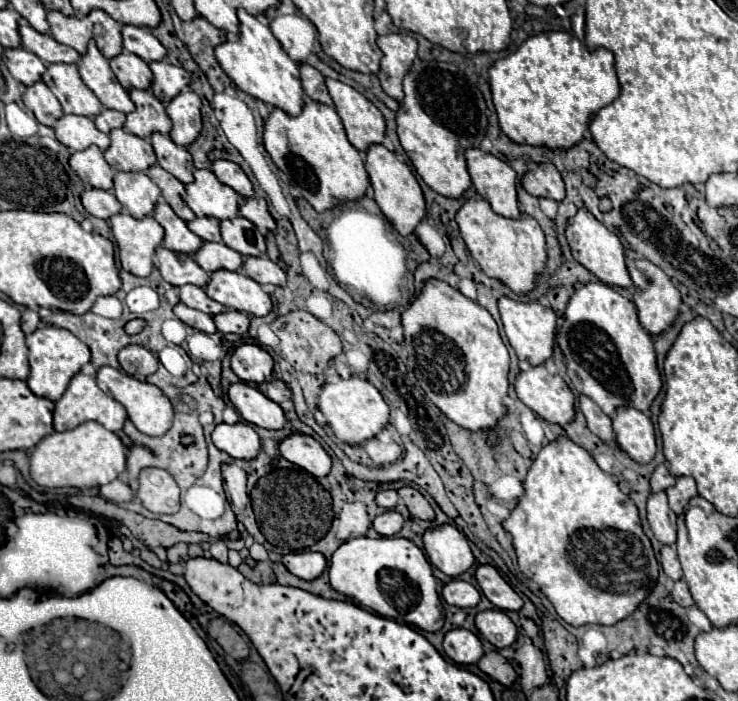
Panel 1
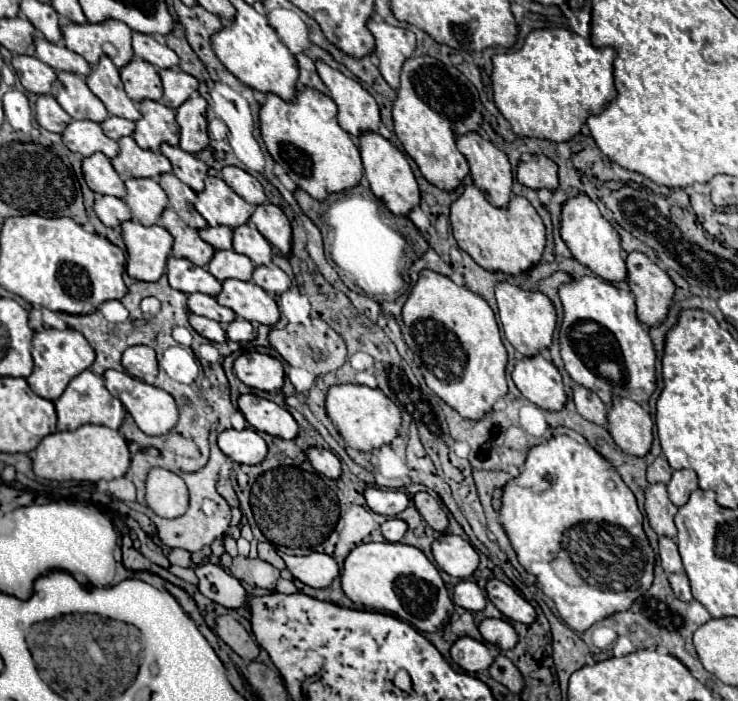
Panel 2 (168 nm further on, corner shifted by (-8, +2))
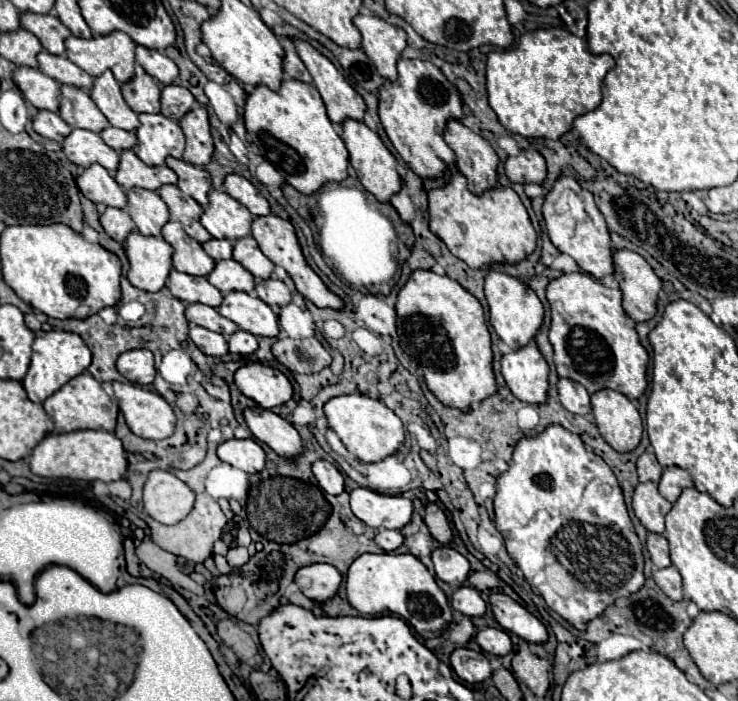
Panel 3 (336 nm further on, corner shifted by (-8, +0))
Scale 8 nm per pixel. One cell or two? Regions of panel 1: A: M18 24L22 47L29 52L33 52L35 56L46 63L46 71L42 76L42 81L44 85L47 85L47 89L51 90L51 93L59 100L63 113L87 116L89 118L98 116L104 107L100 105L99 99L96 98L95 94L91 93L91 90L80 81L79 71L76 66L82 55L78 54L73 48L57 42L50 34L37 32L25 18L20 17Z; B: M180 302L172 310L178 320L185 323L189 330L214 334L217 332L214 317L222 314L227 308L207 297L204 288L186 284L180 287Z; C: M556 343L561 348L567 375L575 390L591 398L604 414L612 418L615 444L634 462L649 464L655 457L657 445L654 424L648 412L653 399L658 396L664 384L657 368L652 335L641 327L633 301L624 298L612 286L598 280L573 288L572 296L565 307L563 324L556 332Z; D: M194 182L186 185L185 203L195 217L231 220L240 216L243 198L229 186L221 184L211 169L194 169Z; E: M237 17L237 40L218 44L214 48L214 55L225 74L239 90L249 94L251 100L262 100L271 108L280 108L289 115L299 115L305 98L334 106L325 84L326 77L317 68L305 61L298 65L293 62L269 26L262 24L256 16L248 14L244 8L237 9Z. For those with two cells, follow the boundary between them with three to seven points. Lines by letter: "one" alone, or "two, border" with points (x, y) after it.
A: two, border (46, 65), (57, 62), (75, 65)
B: two, border (180, 301), (195, 309), (209, 313), (213, 317)
C: two, border (648, 414), (631, 405), (622, 405), (612, 418)
D: one
E: two, border (298, 65), (298, 79), (305, 97)

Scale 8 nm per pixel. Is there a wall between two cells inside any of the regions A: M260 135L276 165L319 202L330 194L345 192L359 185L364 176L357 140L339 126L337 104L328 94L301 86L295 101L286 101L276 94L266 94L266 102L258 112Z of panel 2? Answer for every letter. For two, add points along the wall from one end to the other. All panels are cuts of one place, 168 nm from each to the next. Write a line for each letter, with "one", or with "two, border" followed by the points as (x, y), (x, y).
A: one

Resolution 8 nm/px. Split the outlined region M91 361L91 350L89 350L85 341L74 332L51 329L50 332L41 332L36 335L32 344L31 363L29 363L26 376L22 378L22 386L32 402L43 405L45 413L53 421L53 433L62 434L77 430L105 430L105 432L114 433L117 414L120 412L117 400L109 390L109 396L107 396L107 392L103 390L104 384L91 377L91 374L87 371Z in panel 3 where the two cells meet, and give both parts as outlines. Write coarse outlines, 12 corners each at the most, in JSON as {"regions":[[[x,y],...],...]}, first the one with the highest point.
{"regions":[[[37,334],[27,397],[42,404],[86,372],[91,350],[78,334]],[[86,371],[42,402],[53,433],[114,433],[113,394]]]}

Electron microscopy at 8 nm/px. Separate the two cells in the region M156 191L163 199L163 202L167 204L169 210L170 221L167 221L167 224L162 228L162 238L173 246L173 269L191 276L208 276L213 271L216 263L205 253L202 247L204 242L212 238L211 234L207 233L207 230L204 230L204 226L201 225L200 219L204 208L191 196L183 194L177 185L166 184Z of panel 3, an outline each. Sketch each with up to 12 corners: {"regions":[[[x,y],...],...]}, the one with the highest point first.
{"regions":[[[177,185],[156,191],[170,221],[199,244],[211,240],[200,221],[204,208]],[[167,221],[162,238],[173,246],[174,270],[200,277],[215,261],[179,221]]]}

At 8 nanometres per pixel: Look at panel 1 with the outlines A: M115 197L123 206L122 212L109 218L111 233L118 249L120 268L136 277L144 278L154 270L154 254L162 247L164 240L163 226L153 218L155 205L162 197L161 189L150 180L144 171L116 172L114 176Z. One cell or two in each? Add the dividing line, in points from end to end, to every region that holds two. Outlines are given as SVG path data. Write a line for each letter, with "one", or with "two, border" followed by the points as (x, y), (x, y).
A: two, border (123, 210), (138, 218), (151, 215)

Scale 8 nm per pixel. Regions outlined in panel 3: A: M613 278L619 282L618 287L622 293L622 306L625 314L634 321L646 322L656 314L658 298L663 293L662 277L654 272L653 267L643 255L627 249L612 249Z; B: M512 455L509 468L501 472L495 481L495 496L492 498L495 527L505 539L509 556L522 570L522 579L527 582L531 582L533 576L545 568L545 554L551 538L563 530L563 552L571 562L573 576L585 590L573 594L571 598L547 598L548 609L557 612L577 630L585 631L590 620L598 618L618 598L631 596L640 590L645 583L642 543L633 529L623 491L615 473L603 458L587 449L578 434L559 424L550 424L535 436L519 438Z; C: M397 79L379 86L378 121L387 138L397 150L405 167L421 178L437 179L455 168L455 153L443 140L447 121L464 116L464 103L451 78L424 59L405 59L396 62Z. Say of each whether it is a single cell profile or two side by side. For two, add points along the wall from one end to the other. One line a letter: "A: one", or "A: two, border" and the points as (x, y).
A: one
B: one
C: one

